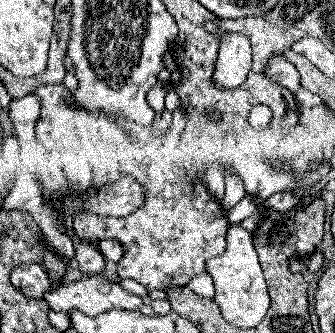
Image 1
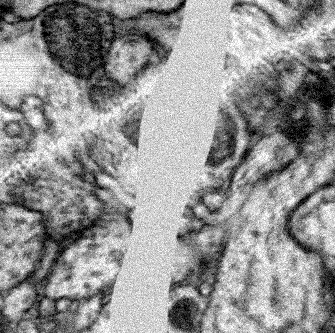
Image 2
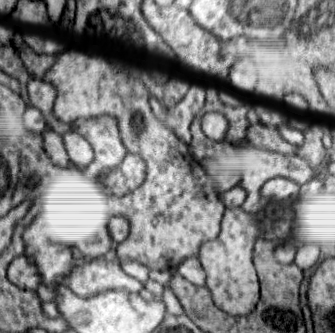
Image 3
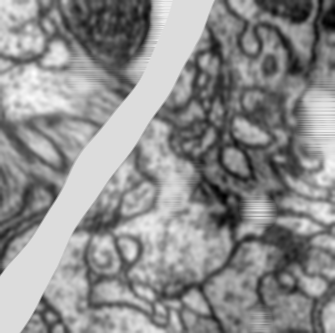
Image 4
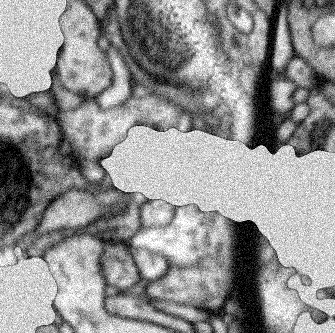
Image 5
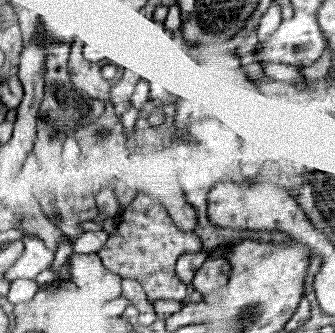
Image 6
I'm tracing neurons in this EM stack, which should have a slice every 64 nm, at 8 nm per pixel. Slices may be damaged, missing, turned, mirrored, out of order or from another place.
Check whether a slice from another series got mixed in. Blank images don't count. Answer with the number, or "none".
2

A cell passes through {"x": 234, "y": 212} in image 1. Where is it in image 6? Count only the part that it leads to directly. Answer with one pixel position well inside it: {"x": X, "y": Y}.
{"x": 90, "y": 242}

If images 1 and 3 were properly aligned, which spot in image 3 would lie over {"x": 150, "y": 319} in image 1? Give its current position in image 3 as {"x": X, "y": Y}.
{"x": 145, "y": 301}

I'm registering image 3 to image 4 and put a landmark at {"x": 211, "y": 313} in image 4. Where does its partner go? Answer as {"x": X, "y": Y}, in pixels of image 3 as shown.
{"x": 209, "y": 283}

